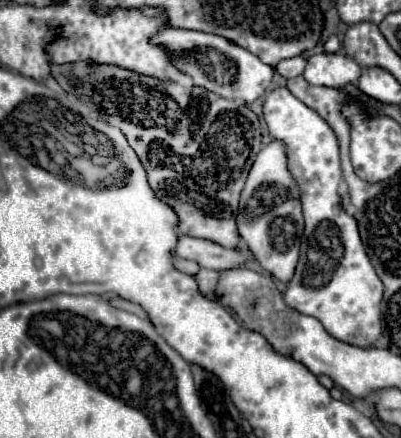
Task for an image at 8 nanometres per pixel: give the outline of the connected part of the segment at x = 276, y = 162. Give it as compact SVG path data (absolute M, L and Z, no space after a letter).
M273 139L273 143L265 145L259 151L249 171L245 189L241 193L237 227L243 243L251 249L255 259L269 273L287 283L293 277L299 259L299 243L305 229L305 219L301 209L301 191L297 181L293 181L293 175L289 173L285 145L281 145L281 141L277 139Z

